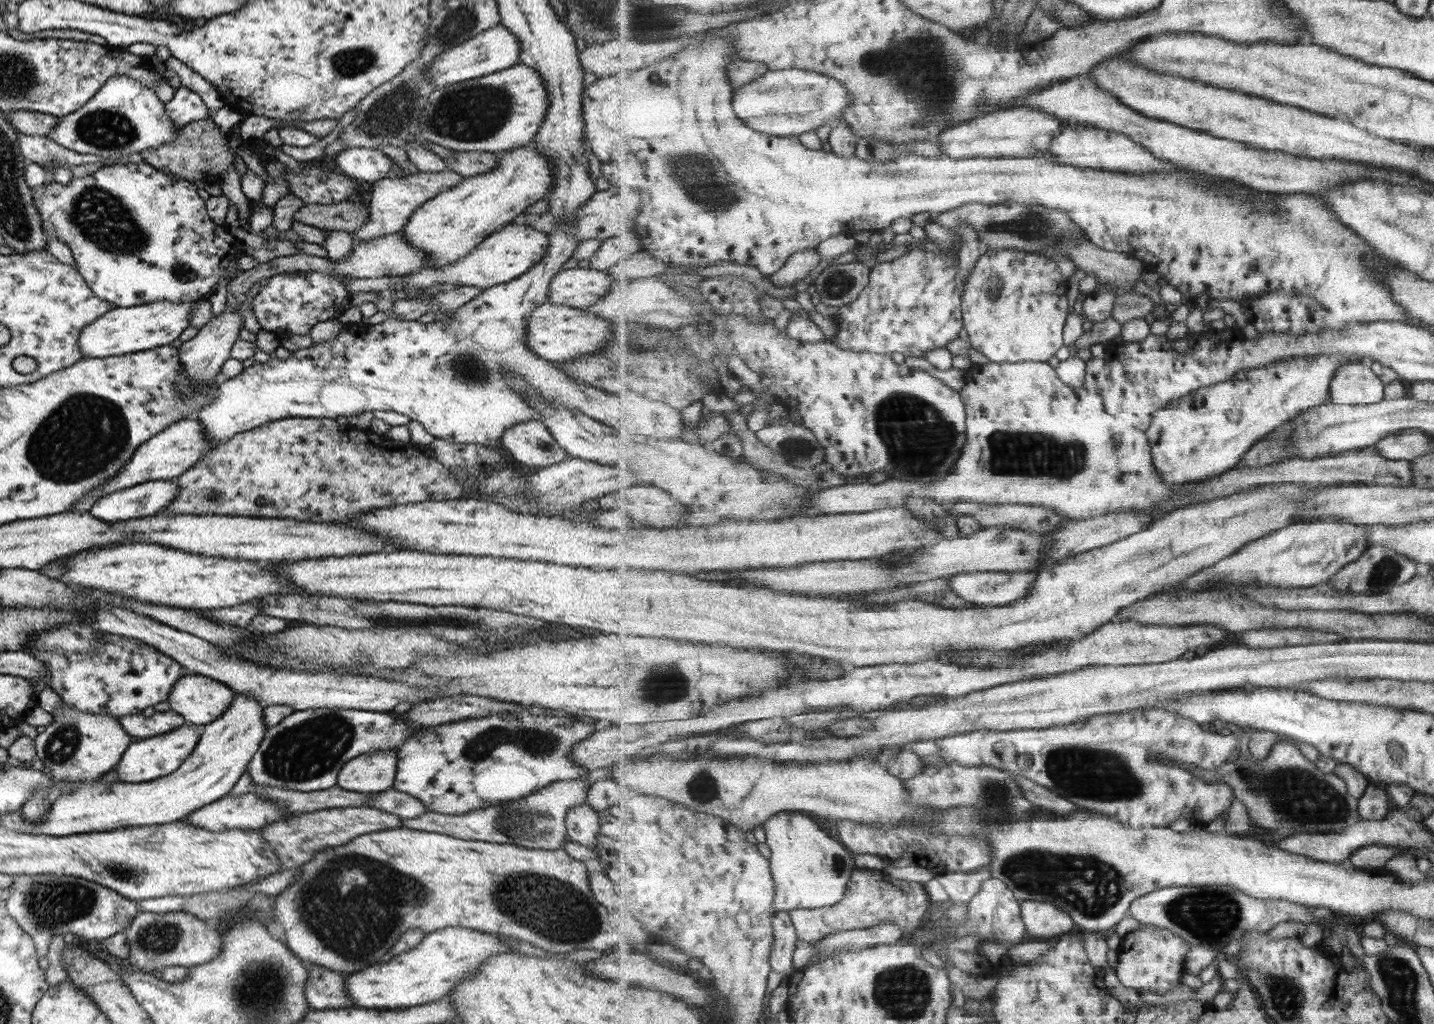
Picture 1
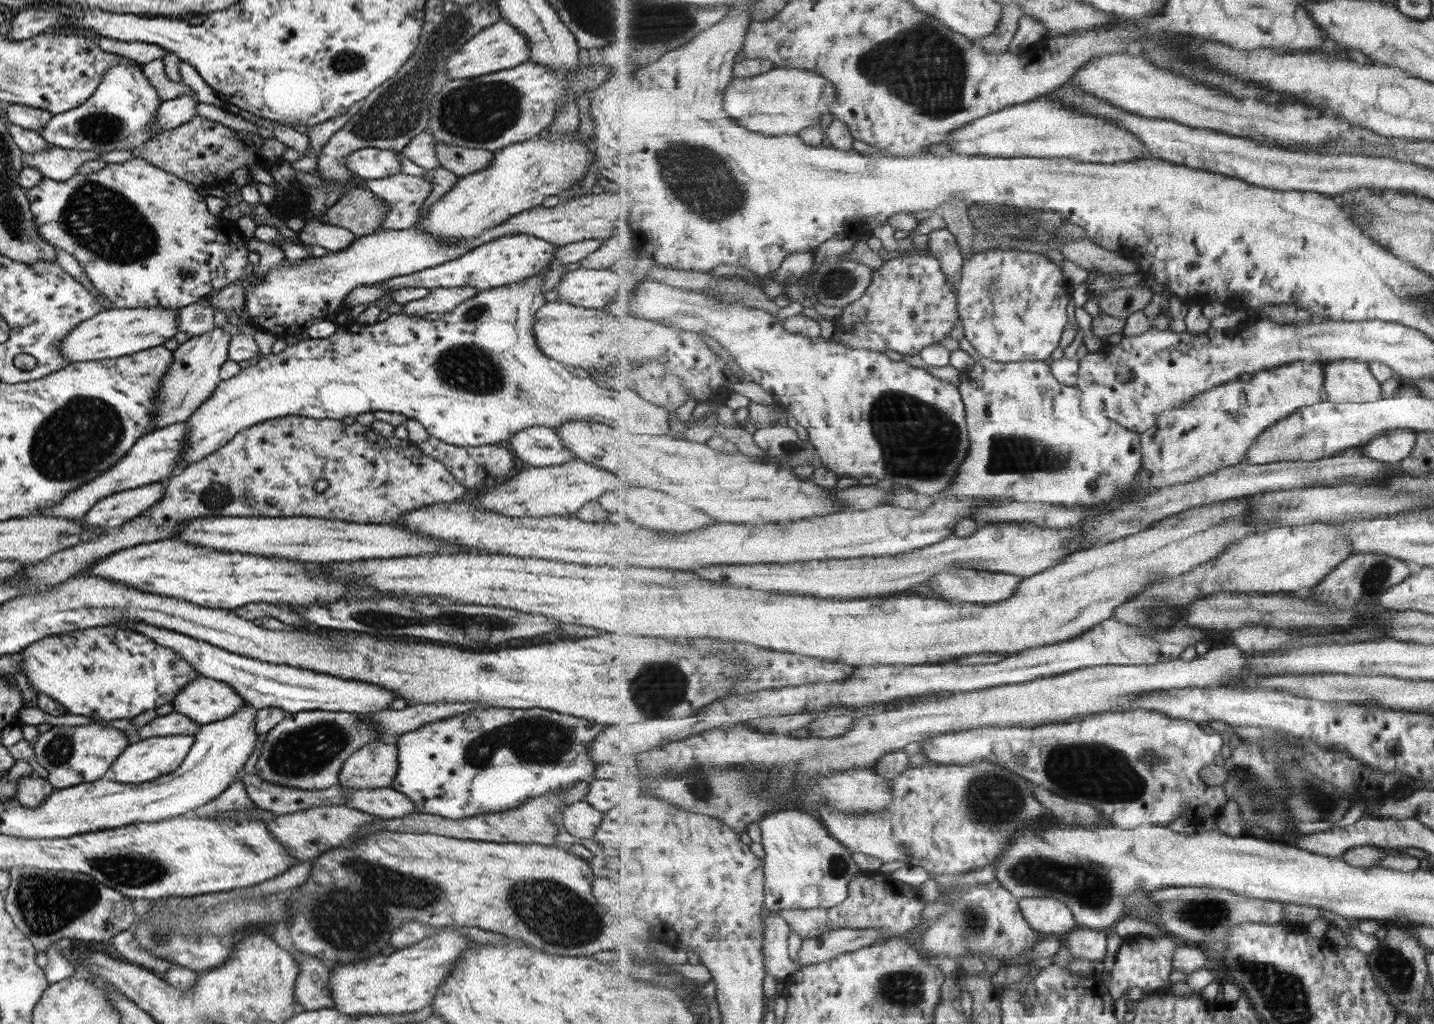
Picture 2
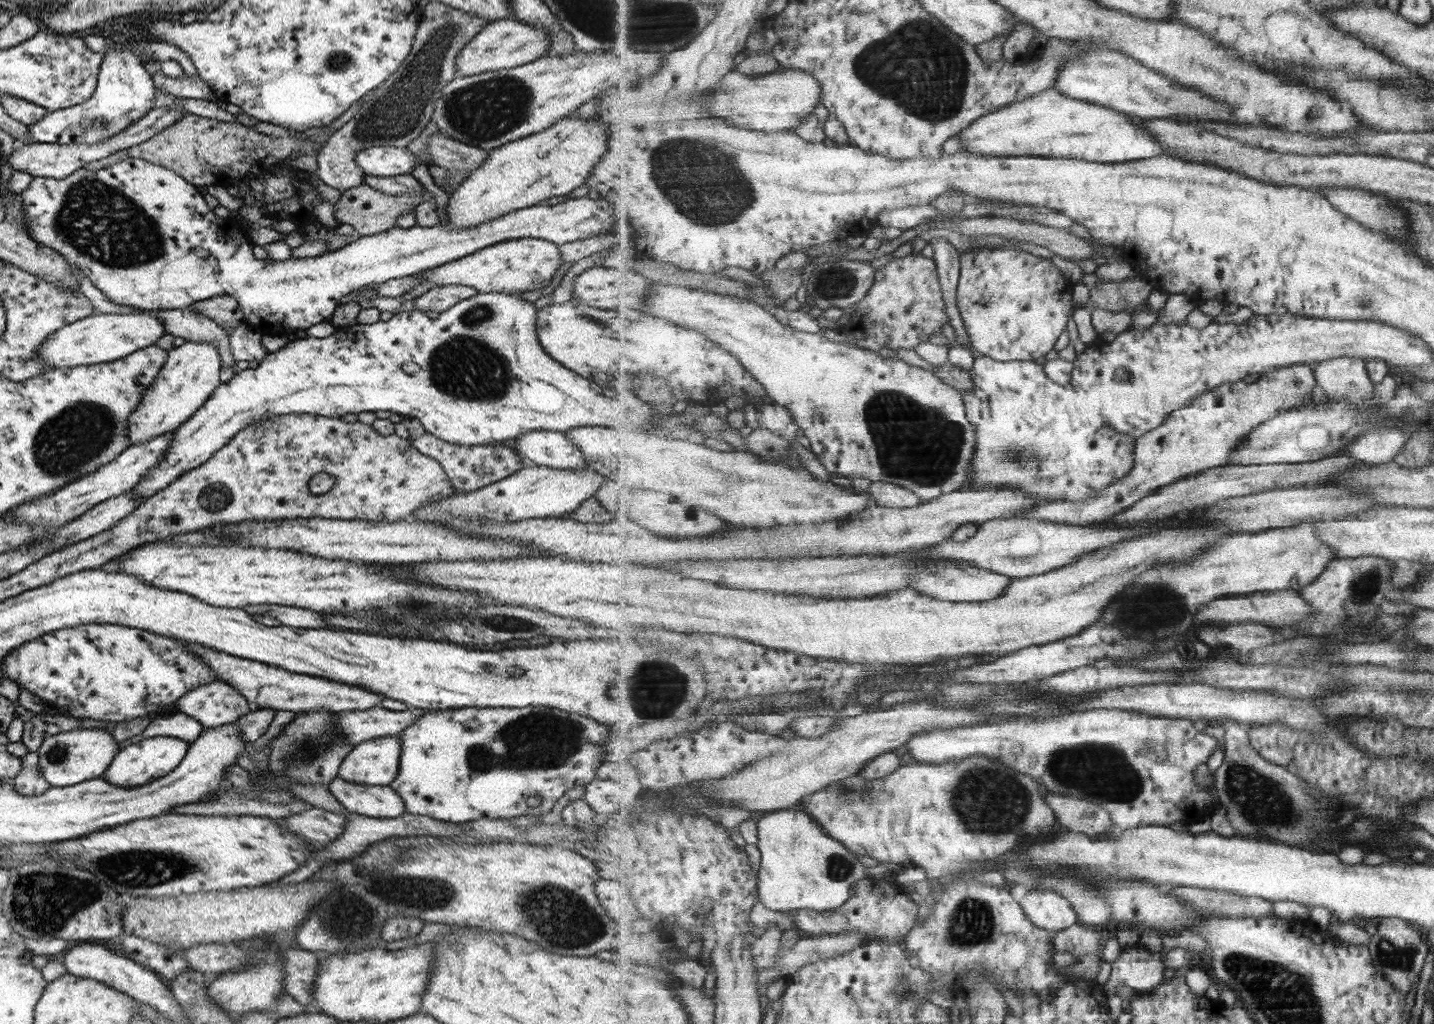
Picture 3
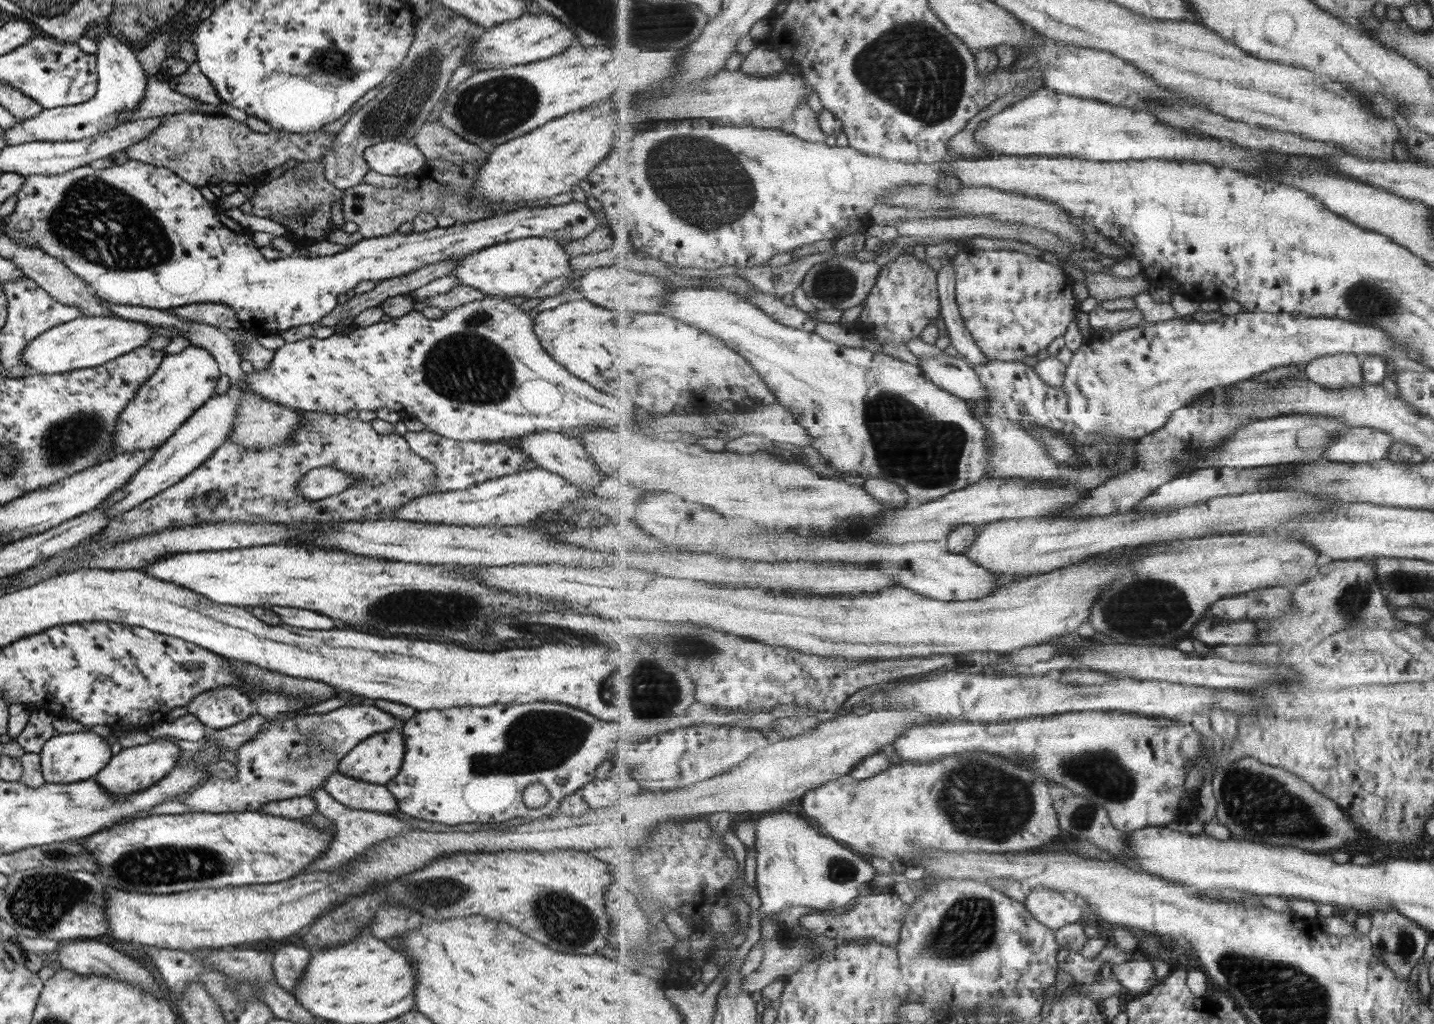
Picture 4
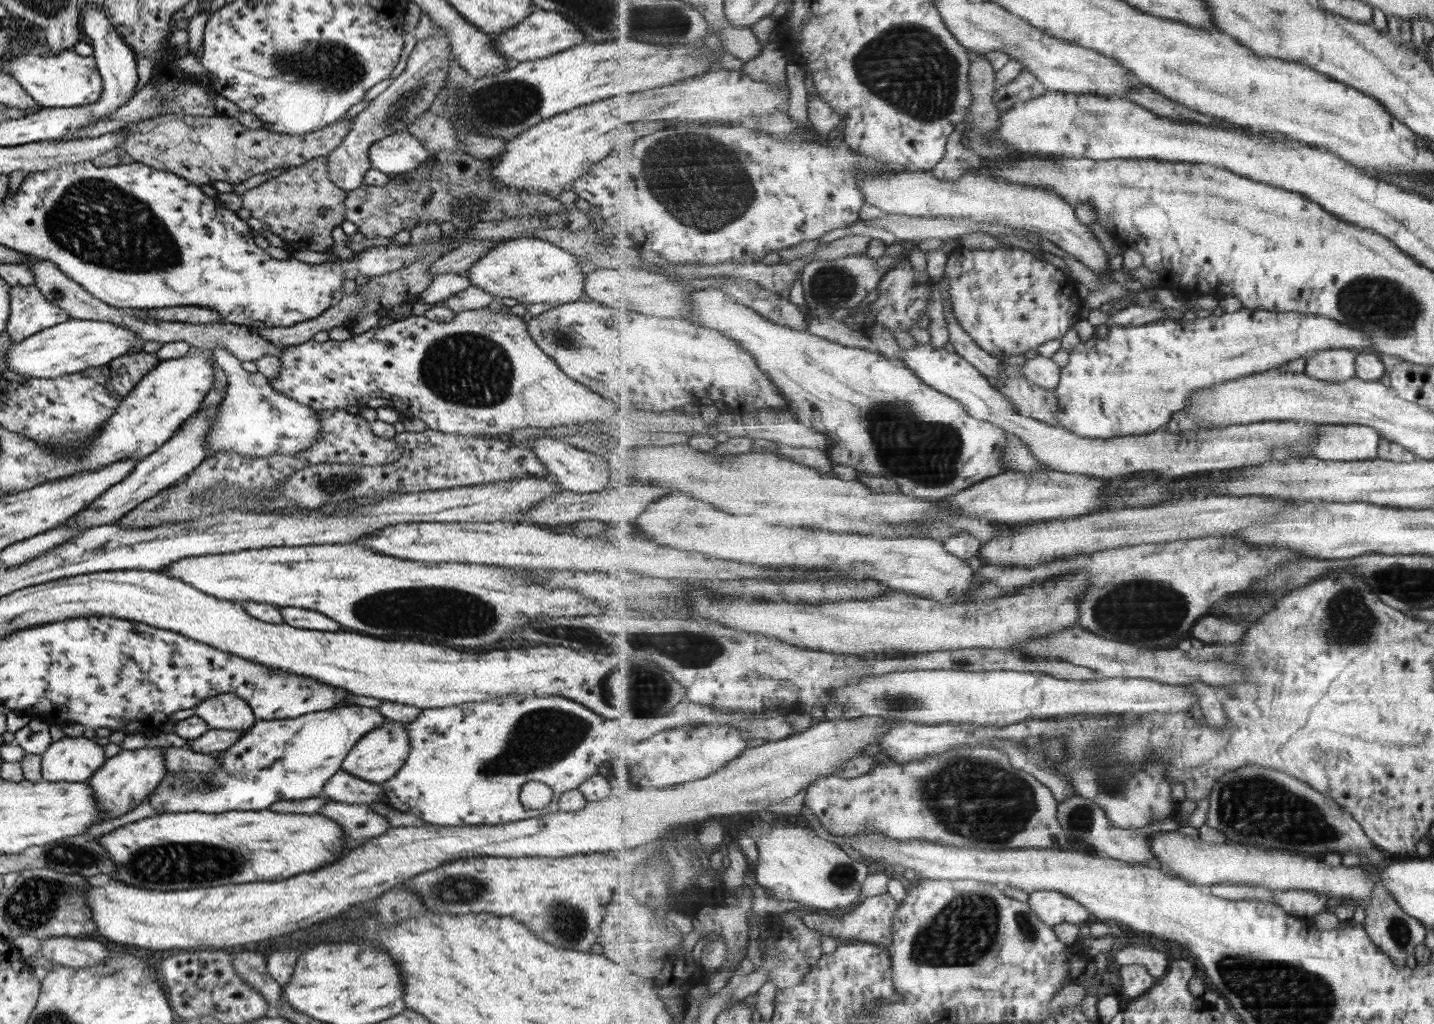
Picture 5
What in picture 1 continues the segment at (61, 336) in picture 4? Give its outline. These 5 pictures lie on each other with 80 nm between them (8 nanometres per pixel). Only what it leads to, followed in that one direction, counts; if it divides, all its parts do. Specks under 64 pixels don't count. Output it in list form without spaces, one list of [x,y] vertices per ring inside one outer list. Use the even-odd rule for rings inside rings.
[[[157,301],[127,308],[114,307],[81,329],[78,333],[79,350],[83,357],[108,357],[168,345],[190,325],[190,312],[194,303]]]

